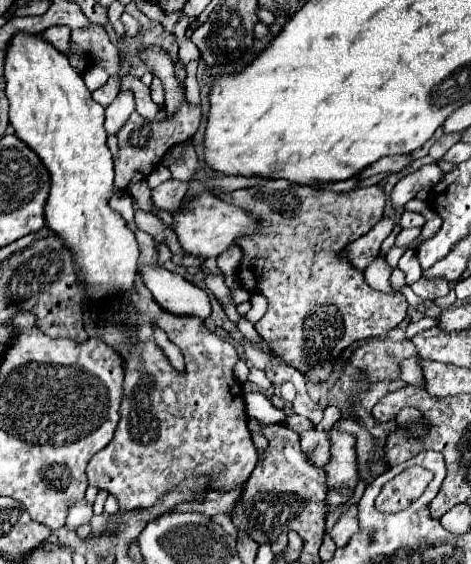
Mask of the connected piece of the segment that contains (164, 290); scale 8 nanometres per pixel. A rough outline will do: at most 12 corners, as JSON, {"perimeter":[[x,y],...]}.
{"perimeter":[[157,265],[139,275],[165,311],[209,317],[207,293]]}

